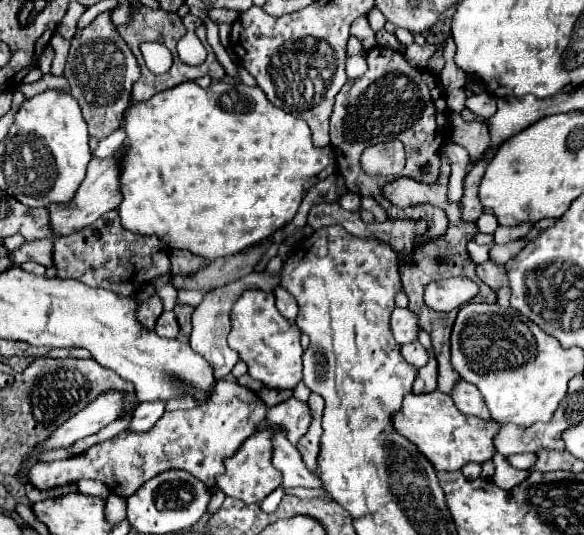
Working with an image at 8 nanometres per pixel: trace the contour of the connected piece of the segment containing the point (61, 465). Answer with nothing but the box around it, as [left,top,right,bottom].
[29,380,267,496]

